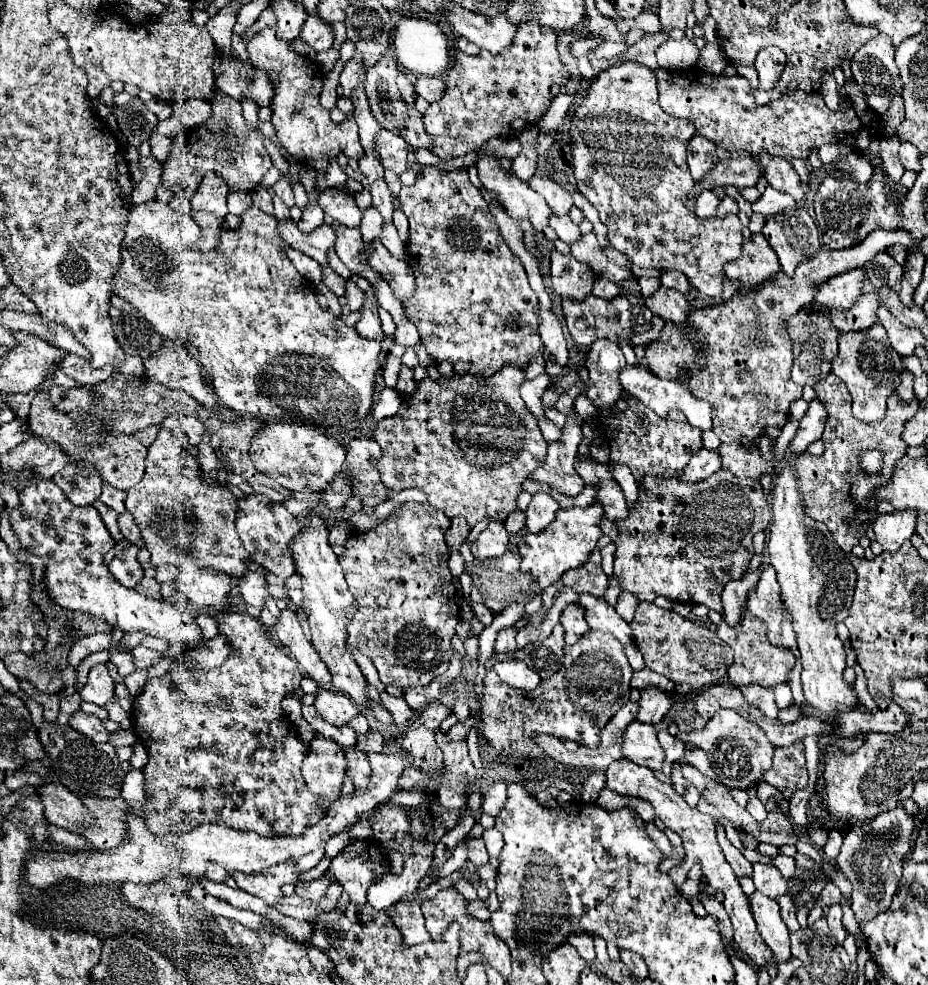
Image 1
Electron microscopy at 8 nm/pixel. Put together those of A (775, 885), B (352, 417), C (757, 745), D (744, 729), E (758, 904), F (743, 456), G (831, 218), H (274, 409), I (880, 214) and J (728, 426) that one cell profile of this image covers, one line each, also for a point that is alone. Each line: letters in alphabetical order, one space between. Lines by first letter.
A
B H
C D
E
F J
G I

